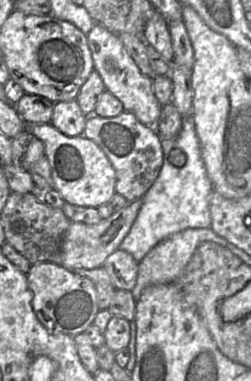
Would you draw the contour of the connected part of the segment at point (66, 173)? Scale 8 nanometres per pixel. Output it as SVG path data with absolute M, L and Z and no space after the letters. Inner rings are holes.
M51 123L26 124L27 129L44 144L44 155L51 168L53 188L65 202L99 207L115 194L116 173L105 153L85 136L67 136Z

